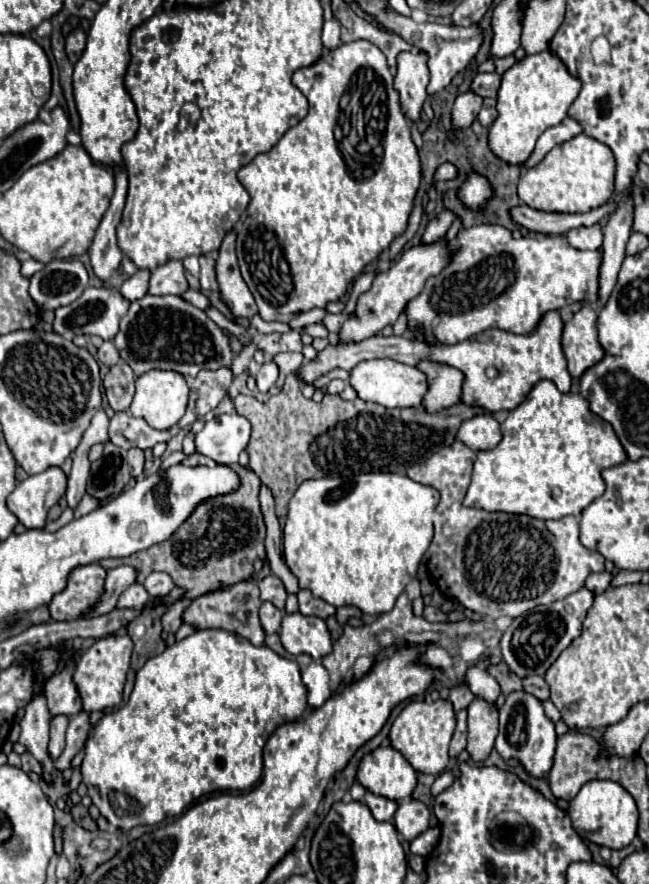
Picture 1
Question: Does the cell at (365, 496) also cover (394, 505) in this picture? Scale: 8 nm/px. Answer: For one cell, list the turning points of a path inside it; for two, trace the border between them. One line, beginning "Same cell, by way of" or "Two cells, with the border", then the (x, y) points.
Same cell, by way of (380, 494)

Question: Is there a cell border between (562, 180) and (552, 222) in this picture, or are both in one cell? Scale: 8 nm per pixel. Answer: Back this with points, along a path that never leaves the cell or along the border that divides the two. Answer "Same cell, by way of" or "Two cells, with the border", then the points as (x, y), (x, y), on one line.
Two cells, with the border (520, 202), (541, 211), (571, 214), (587, 213), (587, 211), (602, 207), (612, 200)

